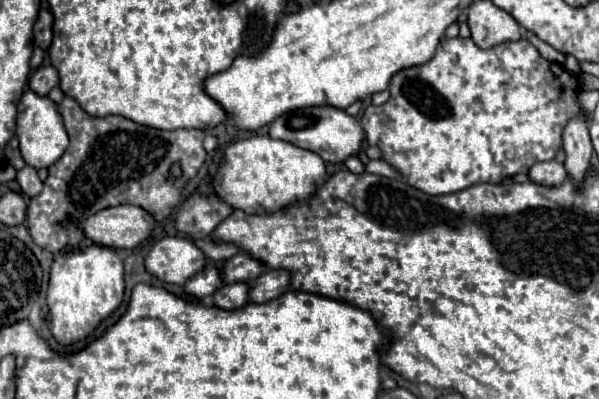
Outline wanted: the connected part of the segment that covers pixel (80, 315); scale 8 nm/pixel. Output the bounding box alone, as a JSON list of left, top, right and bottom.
[48,245,124,345]

